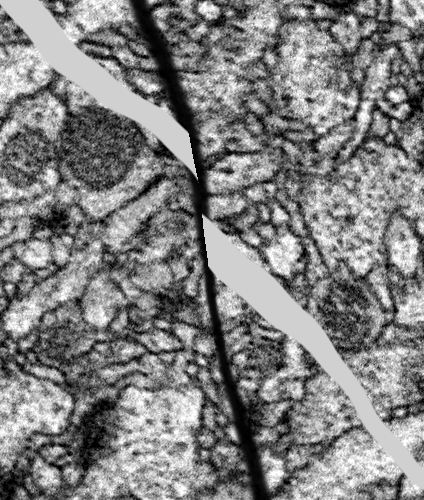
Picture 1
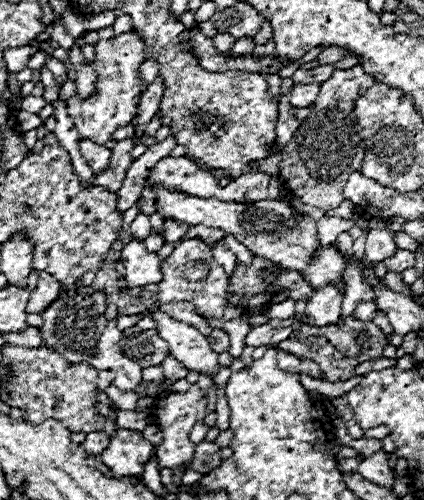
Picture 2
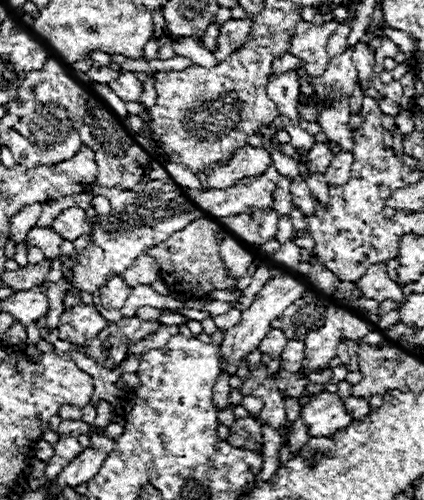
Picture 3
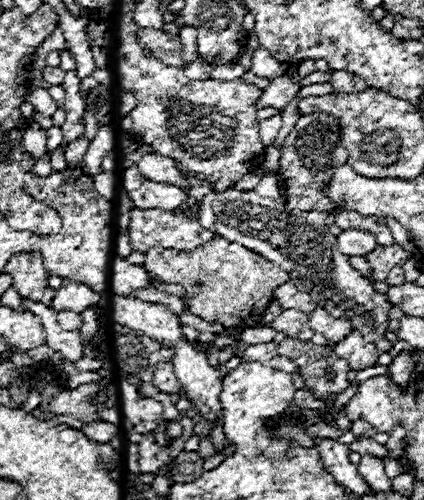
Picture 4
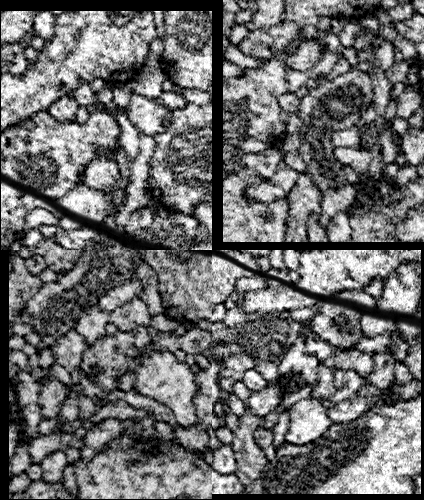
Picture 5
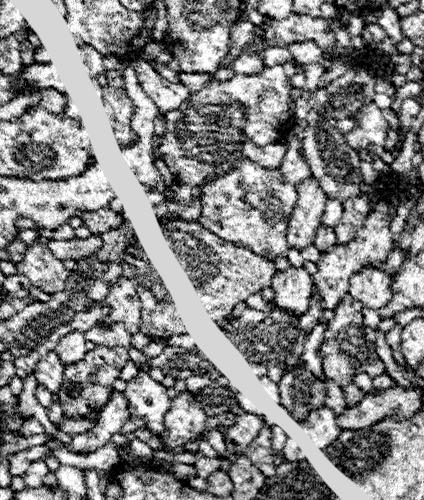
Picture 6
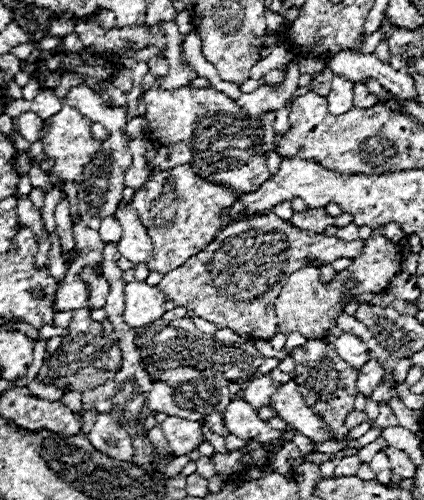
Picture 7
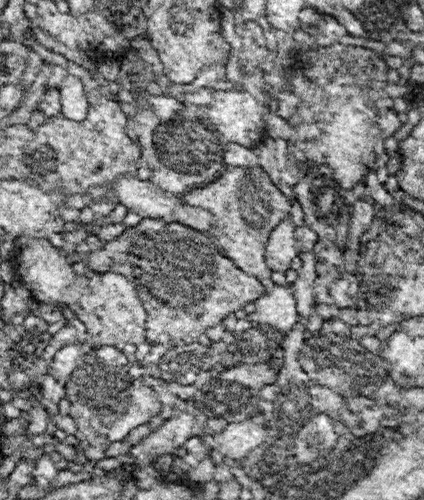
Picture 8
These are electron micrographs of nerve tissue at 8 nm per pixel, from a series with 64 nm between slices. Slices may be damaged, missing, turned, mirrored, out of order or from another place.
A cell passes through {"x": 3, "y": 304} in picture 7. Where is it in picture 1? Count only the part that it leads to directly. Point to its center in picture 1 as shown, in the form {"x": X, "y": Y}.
{"x": 404, "y": 247}

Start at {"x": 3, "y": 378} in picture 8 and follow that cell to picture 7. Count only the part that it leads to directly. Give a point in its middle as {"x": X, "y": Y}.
{"x": 423, "y": 359}

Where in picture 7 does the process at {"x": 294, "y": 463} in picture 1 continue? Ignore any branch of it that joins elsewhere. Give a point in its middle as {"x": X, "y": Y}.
{"x": 31, "y": 413}

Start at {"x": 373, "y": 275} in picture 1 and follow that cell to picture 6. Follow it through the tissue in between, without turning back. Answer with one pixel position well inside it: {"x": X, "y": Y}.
{"x": 374, "y": 290}

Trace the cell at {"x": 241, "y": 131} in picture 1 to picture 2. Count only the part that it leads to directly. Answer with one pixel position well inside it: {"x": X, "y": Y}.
{"x": 134, "y": 180}

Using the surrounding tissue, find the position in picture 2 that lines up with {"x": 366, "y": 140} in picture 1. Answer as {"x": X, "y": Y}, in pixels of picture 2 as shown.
{"x": 60, "y": 148}

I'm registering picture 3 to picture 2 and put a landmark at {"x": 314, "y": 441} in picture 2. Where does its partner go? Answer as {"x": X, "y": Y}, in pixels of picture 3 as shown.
{"x": 127, "y": 423}

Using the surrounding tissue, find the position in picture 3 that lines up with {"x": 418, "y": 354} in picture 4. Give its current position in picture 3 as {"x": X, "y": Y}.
{"x": 17, "y": 335}

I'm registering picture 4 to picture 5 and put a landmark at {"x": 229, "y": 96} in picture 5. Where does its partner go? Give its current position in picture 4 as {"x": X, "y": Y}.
{"x": 187, "y": 97}

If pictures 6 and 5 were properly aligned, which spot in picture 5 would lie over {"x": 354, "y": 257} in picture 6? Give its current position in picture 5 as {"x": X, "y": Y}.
{"x": 334, "y": 270}

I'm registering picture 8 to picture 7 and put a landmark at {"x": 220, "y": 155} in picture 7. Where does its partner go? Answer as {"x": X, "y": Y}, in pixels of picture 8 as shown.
{"x": 196, "y": 158}

